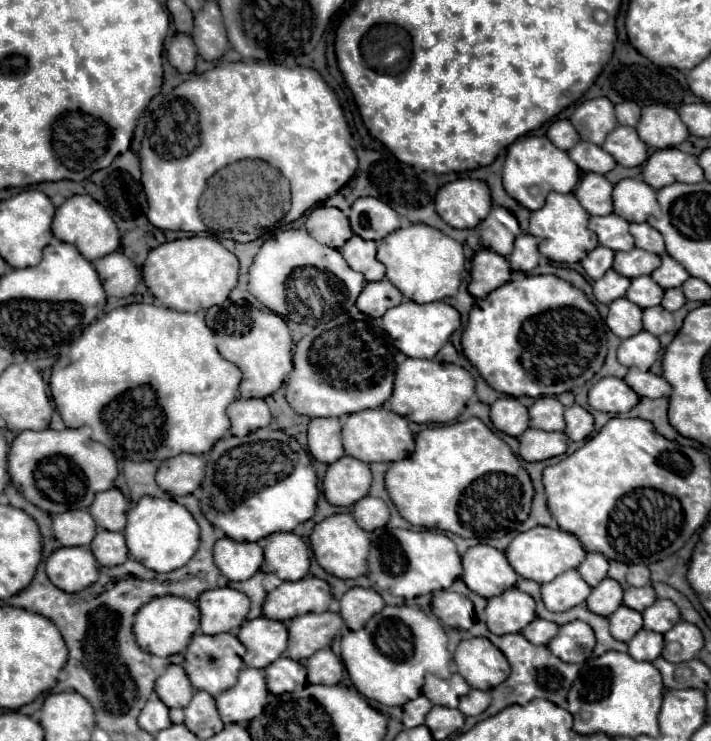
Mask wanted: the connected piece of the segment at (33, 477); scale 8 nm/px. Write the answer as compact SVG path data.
M44 429L44 431L22 431L10 445L8 473L14 487L36 507L50 515L64 513L70 509L88 509L96 497L106 489L114 487L118 465L114 453L90 439L92 429Z

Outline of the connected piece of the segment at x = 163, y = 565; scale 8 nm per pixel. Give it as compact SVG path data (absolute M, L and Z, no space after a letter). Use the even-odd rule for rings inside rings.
M142 497L134 509L128 511L128 525L124 529L130 557L156 573L168 573L184 567L200 547L200 529L184 505L174 499Z

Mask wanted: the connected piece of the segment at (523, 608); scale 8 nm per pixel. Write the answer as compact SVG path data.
M516 587L504 591L498 597L488 599L486 625L494 635L520 633L534 619L536 619L534 599Z

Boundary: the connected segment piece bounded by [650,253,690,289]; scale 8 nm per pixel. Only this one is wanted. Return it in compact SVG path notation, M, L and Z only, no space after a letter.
M662 253L662 265L650 275L662 289L670 289L670 287L680 287L690 275L688 271L678 263L674 261L668 253Z

